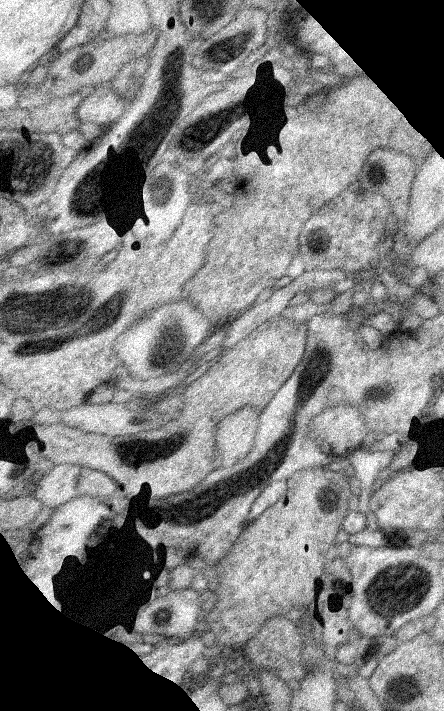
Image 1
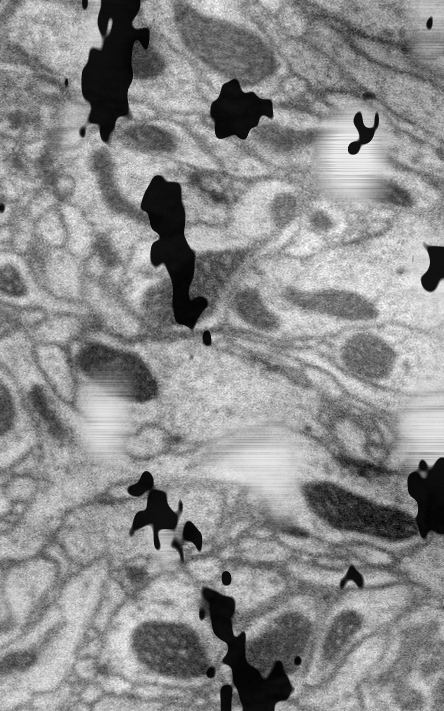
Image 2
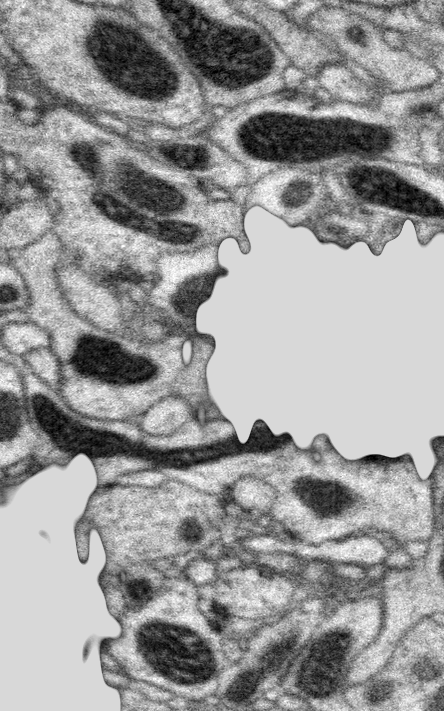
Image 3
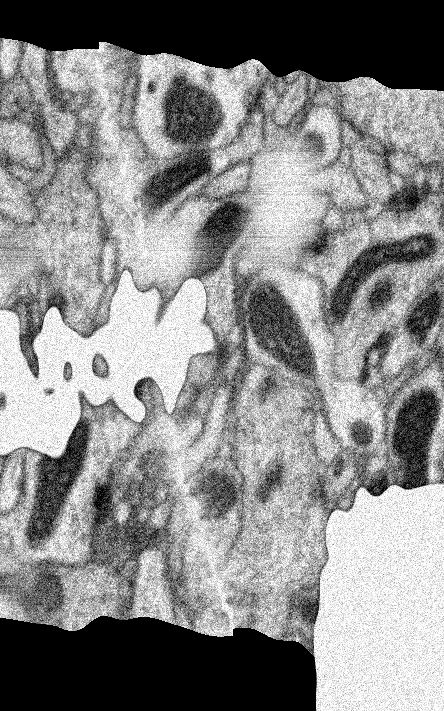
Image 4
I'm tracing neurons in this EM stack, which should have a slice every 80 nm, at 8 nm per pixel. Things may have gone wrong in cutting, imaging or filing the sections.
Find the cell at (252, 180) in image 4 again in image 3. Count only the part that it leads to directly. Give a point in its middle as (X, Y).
(20, 339)

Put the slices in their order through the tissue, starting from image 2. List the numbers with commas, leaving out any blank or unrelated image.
2, 4, 3, 1

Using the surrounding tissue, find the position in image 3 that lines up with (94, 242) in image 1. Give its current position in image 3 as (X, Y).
(223, 173)

